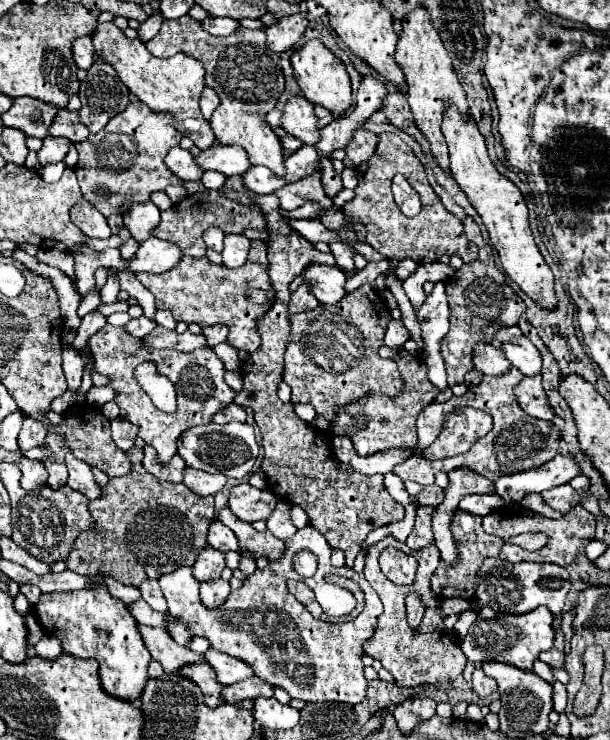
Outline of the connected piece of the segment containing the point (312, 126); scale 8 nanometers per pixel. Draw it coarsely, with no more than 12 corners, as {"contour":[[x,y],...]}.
{"contour":[[291,96],[281,128],[307,146],[319,142],[313,104]]}

